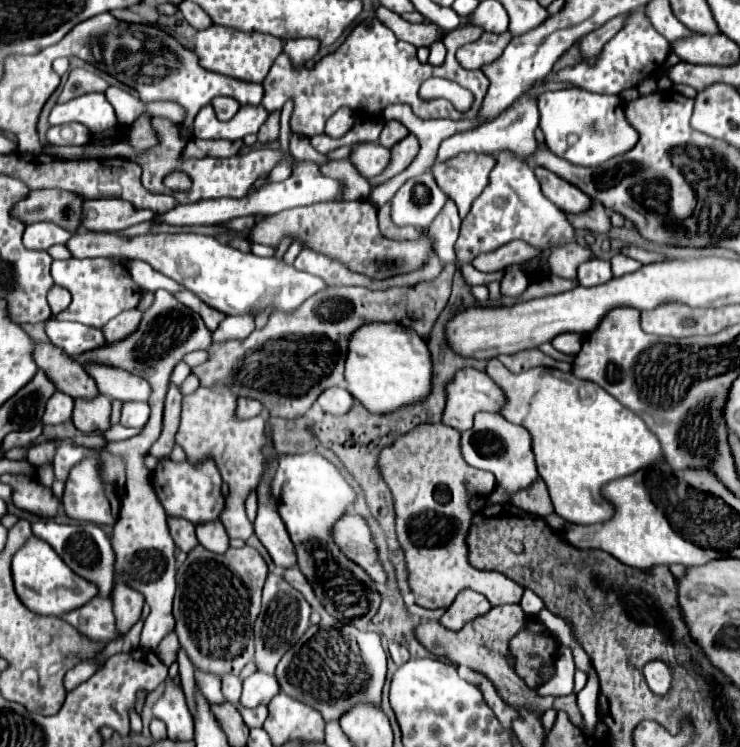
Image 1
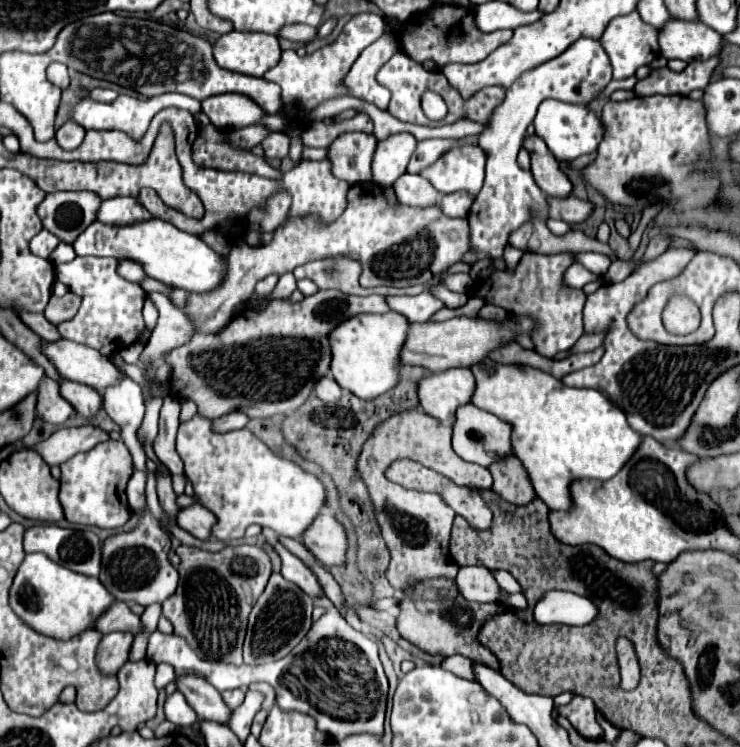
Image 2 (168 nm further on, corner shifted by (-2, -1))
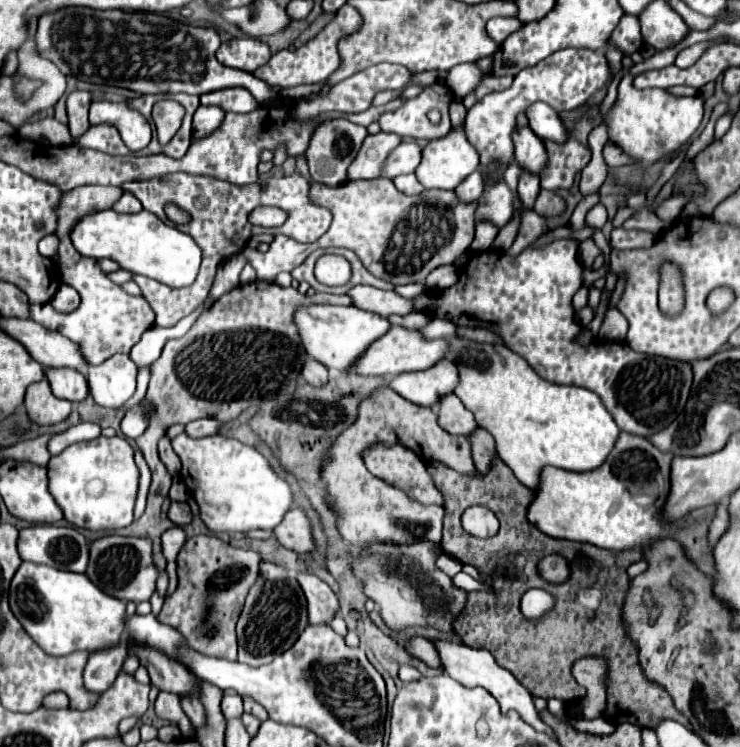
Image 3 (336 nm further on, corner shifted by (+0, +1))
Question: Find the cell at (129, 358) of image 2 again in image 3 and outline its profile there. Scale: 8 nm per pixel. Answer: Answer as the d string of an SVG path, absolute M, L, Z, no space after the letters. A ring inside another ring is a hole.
M116 353L88 369L88 385L94 401L108 409L120 409L136 391L136 363L126 353Z

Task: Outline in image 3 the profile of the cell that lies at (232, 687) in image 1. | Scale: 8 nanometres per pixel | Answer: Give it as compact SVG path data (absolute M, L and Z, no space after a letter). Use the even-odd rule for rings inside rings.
M224 693L222 697L222 713L226 719L242 715L242 697L238 693Z

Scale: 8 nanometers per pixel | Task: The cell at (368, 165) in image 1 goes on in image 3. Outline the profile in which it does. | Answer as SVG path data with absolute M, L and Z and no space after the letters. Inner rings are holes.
M334 119L334 121L322 123L314 131L314 137L310 141L310 149L306 151L310 177L316 183L324 183L324 185L330 185L330 187L346 183L348 181L348 167L356 159L356 155L358 155L358 151L360 151L366 137L368 137L366 127L354 125L354 123L346 121L346 119Z

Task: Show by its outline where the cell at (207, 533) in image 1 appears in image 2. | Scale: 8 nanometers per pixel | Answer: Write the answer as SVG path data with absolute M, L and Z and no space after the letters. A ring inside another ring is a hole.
M194 503L190 507L180 509L180 515L176 515L176 523L184 531L188 531L190 535L194 535L194 537L204 541L204 539L208 539L208 535L212 531L212 525L216 523L216 517L208 509L204 509L198 503Z

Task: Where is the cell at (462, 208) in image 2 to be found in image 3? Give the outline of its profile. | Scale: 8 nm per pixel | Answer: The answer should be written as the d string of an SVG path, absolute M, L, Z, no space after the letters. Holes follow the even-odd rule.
M474 171L470 177L466 177L466 181L462 181L456 189L456 195L462 203L470 203L470 201L478 201L478 197L482 195L482 177L478 171Z

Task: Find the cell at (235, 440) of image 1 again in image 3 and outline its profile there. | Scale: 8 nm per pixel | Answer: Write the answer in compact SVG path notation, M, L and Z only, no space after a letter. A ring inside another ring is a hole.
M180 433L172 439L172 445L176 445L176 455L182 461L182 479L192 491L198 507L200 507L200 519L212 533L236 533L236 531L250 531L250 529L276 529L284 515L292 509L294 497L290 491L290 485L286 479L282 479L268 463L268 459L250 445L240 443L238 439L224 437L224 435L212 435L202 439L192 439L186 433Z

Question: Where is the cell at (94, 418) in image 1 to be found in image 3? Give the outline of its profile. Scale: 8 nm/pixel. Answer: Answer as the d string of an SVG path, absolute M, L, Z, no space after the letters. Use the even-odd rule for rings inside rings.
M46 369L46 377L50 381L52 393L60 399L80 403L90 395L86 377L74 369Z

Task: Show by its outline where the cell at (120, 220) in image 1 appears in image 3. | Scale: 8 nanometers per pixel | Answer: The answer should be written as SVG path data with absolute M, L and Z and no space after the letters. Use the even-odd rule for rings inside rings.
M124 191L122 197L114 203L112 209L118 211L118 213L138 213L140 211L140 201L130 191Z

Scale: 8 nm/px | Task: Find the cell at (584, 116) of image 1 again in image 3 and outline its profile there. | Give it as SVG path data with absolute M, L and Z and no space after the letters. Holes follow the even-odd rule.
M534 103L530 111L526 111L526 117L530 121L530 129L544 141L552 143L566 143L568 141L568 129L566 123L560 119L560 115L546 103Z

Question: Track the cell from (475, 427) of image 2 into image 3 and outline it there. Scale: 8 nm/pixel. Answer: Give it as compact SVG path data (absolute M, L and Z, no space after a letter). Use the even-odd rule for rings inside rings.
M454 393L442 397L438 405L438 425L456 437L470 437L478 429L474 413L470 413Z

